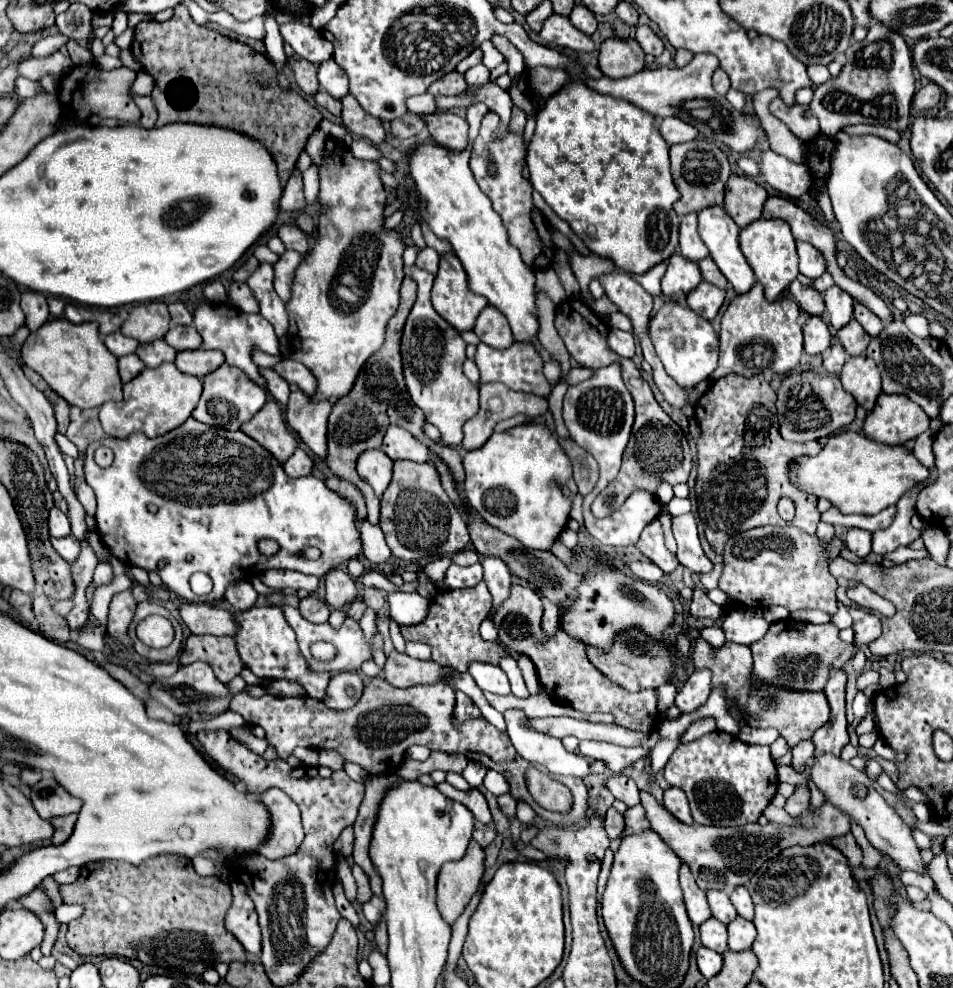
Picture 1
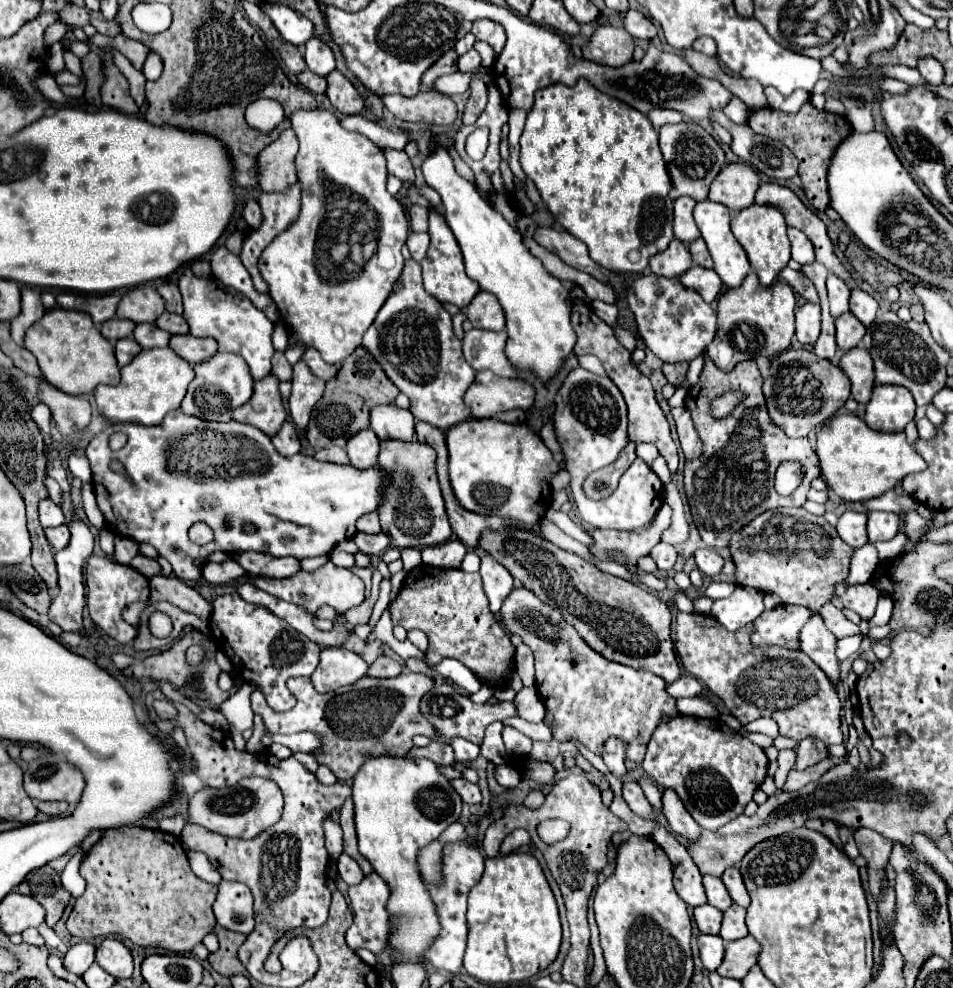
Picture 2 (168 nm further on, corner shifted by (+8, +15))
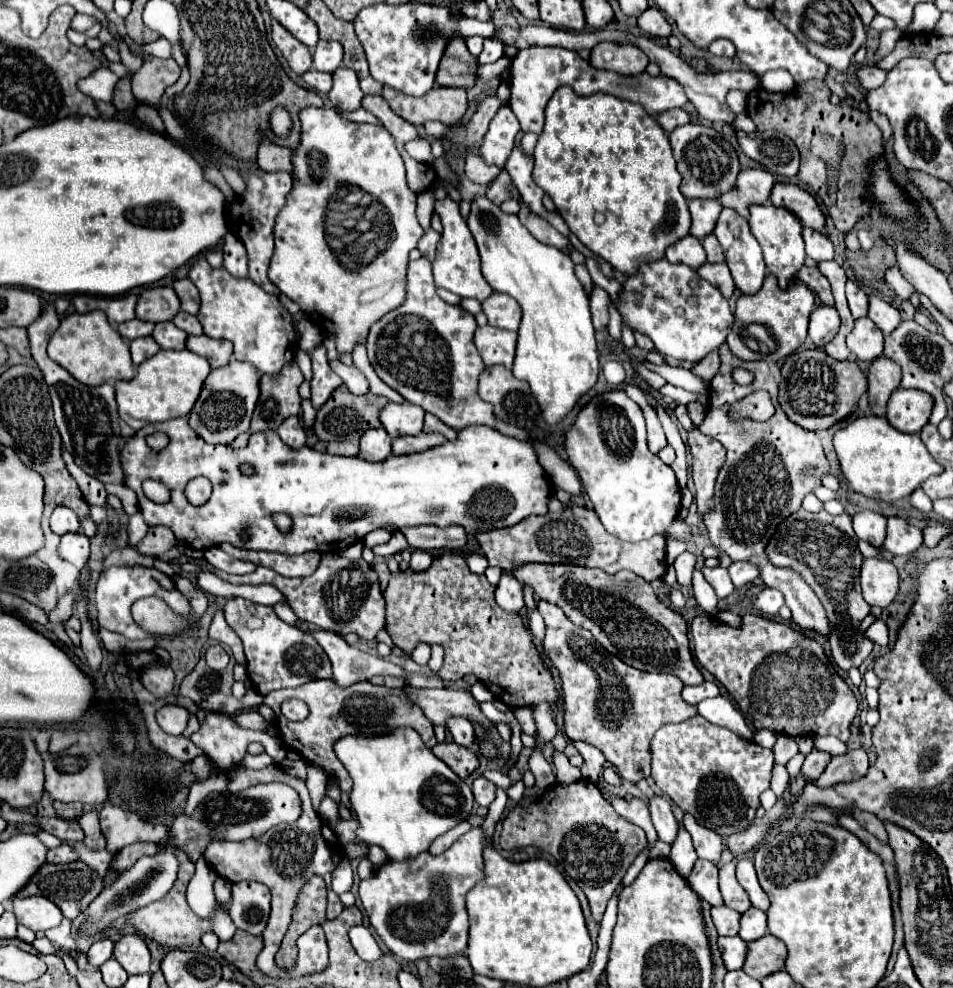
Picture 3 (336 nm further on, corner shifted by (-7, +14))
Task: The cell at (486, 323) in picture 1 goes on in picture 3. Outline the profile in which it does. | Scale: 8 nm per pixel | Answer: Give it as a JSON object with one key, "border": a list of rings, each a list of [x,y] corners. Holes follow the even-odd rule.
{"border":[[[493,292],[485,302],[483,302],[483,312],[489,320],[491,326],[495,328],[505,328],[505,330],[517,330],[521,322],[521,308],[517,302],[507,296]]]}

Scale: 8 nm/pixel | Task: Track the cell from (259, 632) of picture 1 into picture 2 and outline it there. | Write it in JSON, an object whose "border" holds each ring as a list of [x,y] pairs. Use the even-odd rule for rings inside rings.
{"border":[[[220,595],[214,599],[210,615],[210,633],[218,649],[234,663],[234,675],[244,681],[254,681],[262,689],[268,705],[274,711],[286,711],[292,707],[294,697],[286,689],[290,677],[312,675],[320,661],[320,647],[296,633],[286,621],[280,621],[270,609],[262,605],[246,603],[240,595]]]}

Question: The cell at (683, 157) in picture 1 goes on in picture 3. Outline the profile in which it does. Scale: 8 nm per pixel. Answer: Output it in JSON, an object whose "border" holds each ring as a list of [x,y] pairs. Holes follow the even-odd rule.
{"border":[[[685,124],[677,126],[671,136],[671,148],[673,156],[677,160],[677,168],[683,176],[681,182],[681,194],[687,200],[693,198],[719,198],[731,186],[735,186],[737,174],[739,174],[739,158],[735,148],[719,134],[715,128],[701,126],[701,124]]]}

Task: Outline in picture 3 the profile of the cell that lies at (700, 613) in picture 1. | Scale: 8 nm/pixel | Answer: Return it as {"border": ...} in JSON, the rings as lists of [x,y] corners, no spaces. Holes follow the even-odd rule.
{"border":[[[719,566],[719,568],[703,568],[701,572],[703,572],[705,580],[711,584],[711,588],[715,590],[717,598],[723,600],[733,592],[733,582],[731,582],[731,578],[727,574],[727,568],[723,568],[723,566]]]}

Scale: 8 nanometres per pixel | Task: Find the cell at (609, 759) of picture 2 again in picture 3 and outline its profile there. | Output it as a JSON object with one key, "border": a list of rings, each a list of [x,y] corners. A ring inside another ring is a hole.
{"border":[[[603,793],[603,797],[623,818],[627,818],[629,822],[641,826],[641,828],[647,832],[649,846],[653,846],[653,844],[657,842],[657,832],[655,832],[655,828],[653,828],[653,824],[651,824],[649,808],[645,806],[645,802],[641,802],[639,798],[632,798],[630,801],[626,801],[624,798],[611,797],[607,793]]]}

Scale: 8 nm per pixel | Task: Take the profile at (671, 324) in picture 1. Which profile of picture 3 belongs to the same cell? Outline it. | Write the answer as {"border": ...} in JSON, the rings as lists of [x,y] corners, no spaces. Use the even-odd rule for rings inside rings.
{"border":[[[665,258],[653,264],[641,264],[637,274],[627,278],[615,308],[625,326],[653,340],[657,352],[691,364],[717,350],[733,326],[733,314],[723,294],[713,284],[699,278],[693,268],[671,264]]]}

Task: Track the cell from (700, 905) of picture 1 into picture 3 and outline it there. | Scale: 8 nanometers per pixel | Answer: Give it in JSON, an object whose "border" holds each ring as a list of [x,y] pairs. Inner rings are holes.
{"border":[[[697,860],[687,881],[693,886],[693,890],[711,906],[723,904],[719,884],[717,884],[717,866],[715,864],[711,864],[707,860]]]}

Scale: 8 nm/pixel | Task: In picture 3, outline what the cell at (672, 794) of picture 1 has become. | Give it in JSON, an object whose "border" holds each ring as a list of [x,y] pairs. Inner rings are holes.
{"border":[[[685,814],[683,826],[693,838],[693,846],[695,846],[697,856],[701,860],[709,860],[713,864],[719,864],[721,852],[723,852],[723,838],[719,834],[715,834],[713,830],[699,826],[691,814]]]}

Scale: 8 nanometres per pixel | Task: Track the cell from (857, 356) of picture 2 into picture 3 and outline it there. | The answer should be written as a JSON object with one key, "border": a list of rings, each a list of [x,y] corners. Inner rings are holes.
{"border":[[[881,356],[869,366],[867,380],[869,380],[869,390],[867,390],[869,392],[869,408],[873,414],[885,416],[887,400],[893,394],[893,390],[899,388],[901,370],[895,362]]]}

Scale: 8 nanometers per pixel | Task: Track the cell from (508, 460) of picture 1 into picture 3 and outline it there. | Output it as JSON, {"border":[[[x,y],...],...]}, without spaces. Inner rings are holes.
{"border":[[[175,418],[175,420],[167,420],[167,422],[161,422],[161,424],[149,424],[149,426],[141,428],[141,430],[123,446],[123,450],[121,450],[121,462],[123,462],[125,476],[127,476],[127,486],[133,488],[133,490],[137,492],[137,496],[139,496],[141,514],[145,516],[145,522],[147,522],[149,526],[167,526],[167,528],[171,528],[177,538],[183,538],[183,540],[187,542],[187,546],[197,548],[197,550],[207,550],[207,548],[211,548],[211,546],[219,546],[223,542],[229,542],[233,546],[244,546],[247,550],[265,550],[265,552],[283,552],[283,554],[303,554],[303,552],[321,552],[321,554],[327,554],[327,552],[343,550],[343,548],[351,546],[353,542],[361,542],[361,538],[363,538],[365,534],[369,534],[369,532],[373,532],[373,530],[379,530],[379,528],[385,528],[387,524],[391,524],[391,526],[395,526],[395,528],[399,528],[399,530],[401,530],[401,528],[407,528],[407,526],[423,526],[423,524],[439,526],[439,528],[457,524],[457,526],[463,526],[467,534],[477,534],[477,532],[487,532],[487,530],[497,530],[497,528],[515,526],[517,522],[521,522],[523,518],[527,518],[527,516],[531,516],[531,514],[547,514],[547,498],[549,498],[549,494],[551,494],[551,482],[549,482],[545,470],[543,470],[543,468],[539,466],[539,462],[537,462],[537,454],[535,454],[535,450],[533,450],[533,444],[531,444],[531,442],[519,442],[519,440],[515,440],[515,438],[509,438],[509,436],[505,436],[505,434],[501,434],[501,432],[497,432],[497,430],[493,430],[493,428],[489,428],[489,426],[467,426],[467,430],[461,430],[461,432],[457,434],[457,440],[455,440],[455,442],[445,442],[445,444],[441,444],[441,446],[435,446],[435,448],[425,450],[425,452],[419,452],[419,454],[405,454],[405,456],[395,456],[395,454],[391,454],[387,460],[375,464],[375,462],[361,460],[359,456],[351,456],[351,458],[349,458],[349,456],[331,456],[331,454],[327,454],[327,452],[317,452],[317,450],[307,448],[307,446],[303,446],[303,448],[299,448],[299,450],[293,450],[293,448],[289,448],[287,444],[283,444],[281,438],[279,438],[273,430],[265,430],[265,432],[251,434],[251,436],[249,436],[249,444],[247,444],[245,448],[241,448],[241,450],[231,450],[229,446],[213,446],[213,444],[207,444],[203,438],[199,438],[199,436],[191,430],[191,426],[187,424],[187,418]],[[153,432],[165,432],[165,434],[169,436],[169,446],[167,446],[163,452],[153,452],[153,450],[147,446],[145,438],[147,438],[149,434],[153,434]],[[239,460],[253,464],[257,472],[255,472],[253,476],[241,474],[241,472],[239,472],[239,464],[243,464],[243,462],[239,462]],[[195,476],[207,476],[207,478],[211,480],[211,484],[213,484],[213,494],[211,494],[209,502],[207,502],[205,506],[201,506],[201,508],[191,506],[191,504],[187,502],[185,494],[183,494],[187,482],[193,480]],[[147,478],[159,480],[159,482],[163,482],[163,484],[169,488],[171,500],[169,500],[167,504],[151,504],[151,502],[149,502],[149,498],[143,494],[143,488],[141,488],[143,480],[147,480]],[[275,512],[285,512],[285,514],[289,514],[289,516],[293,518],[293,530],[291,530],[289,534],[281,534],[281,532],[277,530],[277,526],[275,526],[275,522],[273,522],[273,518],[271,518]],[[239,532],[245,532],[245,534],[247,534],[246,542],[241,540]]]}

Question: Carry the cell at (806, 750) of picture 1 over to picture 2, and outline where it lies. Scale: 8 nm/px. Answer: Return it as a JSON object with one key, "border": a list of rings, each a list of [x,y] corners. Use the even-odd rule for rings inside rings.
{"border":[[[794,749],[780,751],[780,755],[778,755],[778,769],[776,769],[776,775],[774,775],[774,781],[776,781],[778,789],[784,785],[788,771],[794,767],[794,759],[796,759],[796,751]]]}

